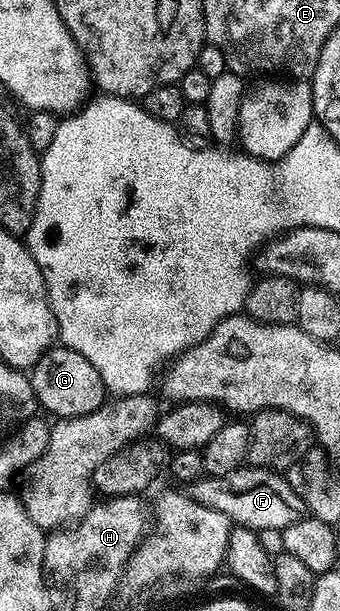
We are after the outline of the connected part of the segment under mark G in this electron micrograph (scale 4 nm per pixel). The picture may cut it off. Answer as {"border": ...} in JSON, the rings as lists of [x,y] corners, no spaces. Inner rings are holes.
{"border":[[[54,345],[30,369],[32,388],[36,402],[49,411],[49,416],[56,419],[73,419],[86,413],[94,413],[106,402],[106,388],[98,369],[74,349],[63,345]],[[105,395],[105,396],[104,396]],[[52,414],[52,415],[51,415]]]}

